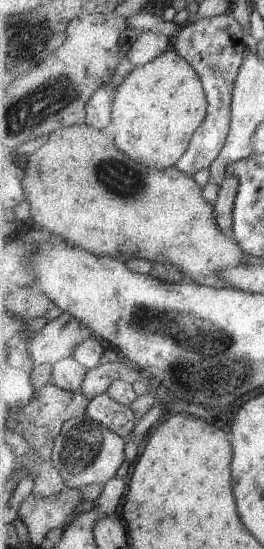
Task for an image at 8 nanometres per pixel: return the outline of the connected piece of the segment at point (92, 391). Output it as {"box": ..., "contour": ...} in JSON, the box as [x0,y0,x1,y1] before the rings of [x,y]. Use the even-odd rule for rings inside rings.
{"box":[81,358,145,400],"contour":[[[119,358],[114,362],[101,364],[99,367],[88,370],[81,391],[92,400],[103,395],[114,381],[125,380],[134,384],[137,380],[141,380],[141,377],[145,377],[145,374],[131,363]]]}

